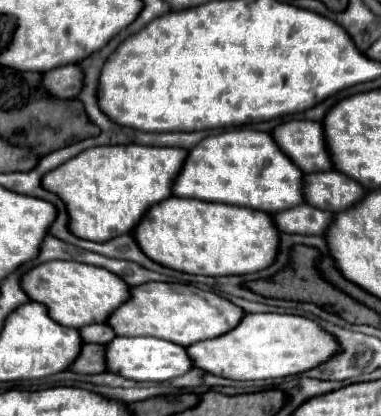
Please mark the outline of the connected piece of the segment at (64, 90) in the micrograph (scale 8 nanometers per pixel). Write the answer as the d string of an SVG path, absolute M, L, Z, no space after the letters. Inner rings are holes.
M67 64L61 68L53 68L51 72L43 74L45 88L57 98L77 98L83 88L83 70L77 64Z

